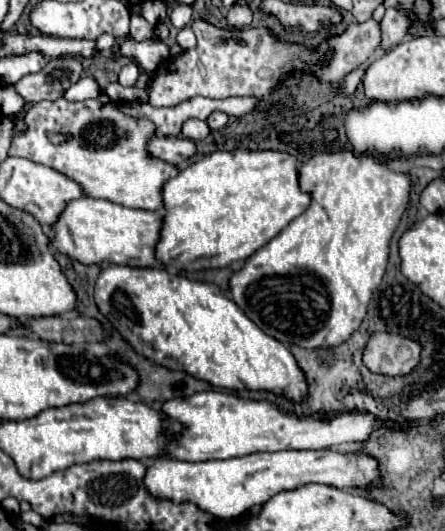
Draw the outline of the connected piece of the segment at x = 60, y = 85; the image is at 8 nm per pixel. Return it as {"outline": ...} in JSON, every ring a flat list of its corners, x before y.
{"outline":[[75,56,53,58,39,72,25,76,19,80,17,92,25,98,25,102,35,104,41,100,57,100,65,94,69,86,73,86,81,78,81,60]]}

